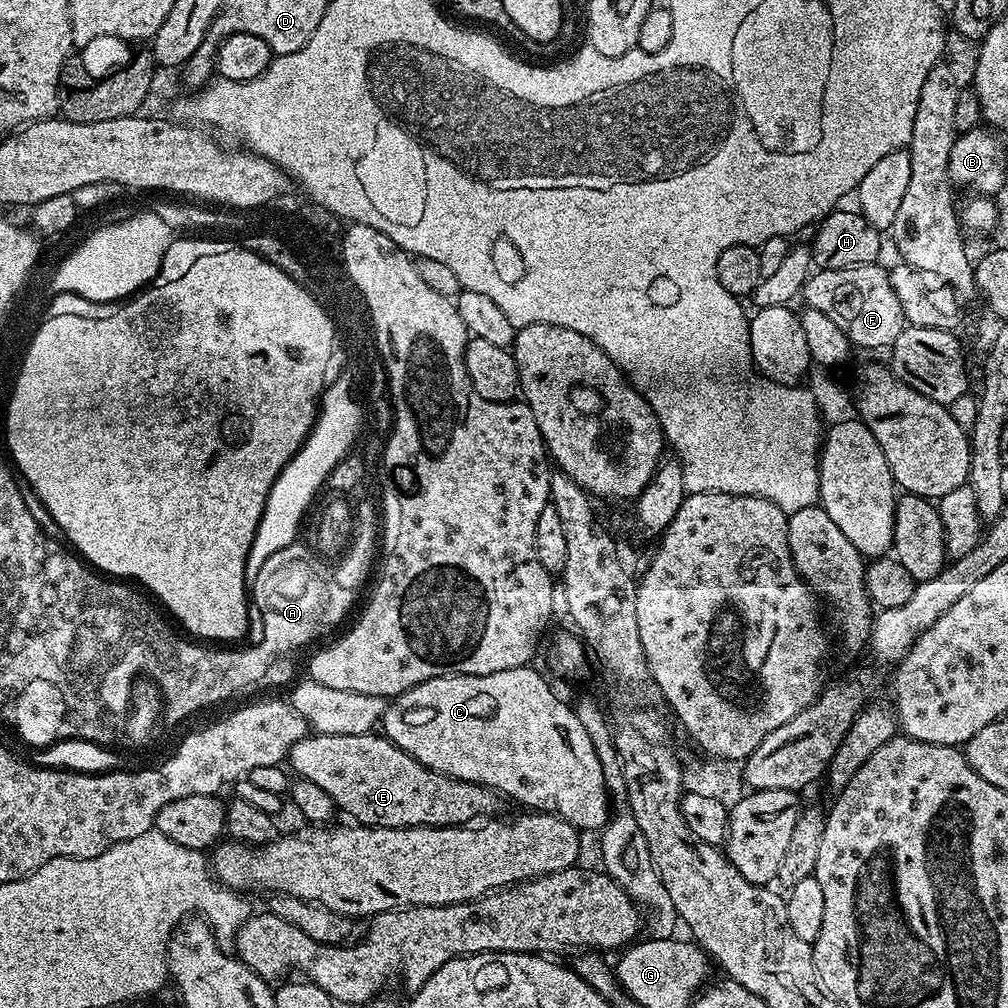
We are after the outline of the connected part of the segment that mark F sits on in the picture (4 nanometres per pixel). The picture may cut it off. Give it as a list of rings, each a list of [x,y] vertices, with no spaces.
[[[877,262],[863,264],[862,266],[850,266],[842,270],[822,268],[813,271],[804,284],[802,300],[805,301],[803,303],[807,307],[820,310],[822,314],[826,314],[826,318],[830,318],[830,322],[834,322],[834,326],[838,326],[838,330],[842,330],[842,334],[846,334],[846,338],[855,347],[857,344],[860,348],[887,349],[898,338],[898,334],[902,334],[906,321],[902,302],[898,302],[898,294],[894,294],[894,286],[890,286],[889,269],[883,268],[882,265],[883,263]]]

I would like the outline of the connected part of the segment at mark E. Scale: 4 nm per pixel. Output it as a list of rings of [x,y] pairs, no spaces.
[[[309,734],[294,742],[288,751],[286,764],[296,776],[306,778],[306,782],[314,782],[314,786],[326,790],[333,805],[339,811],[341,808],[346,815],[353,816],[357,825],[369,828],[459,828],[471,825],[477,818],[495,817],[502,803],[500,793],[493,788],[462,782],[430,770],[394,746],[383,734]]]

